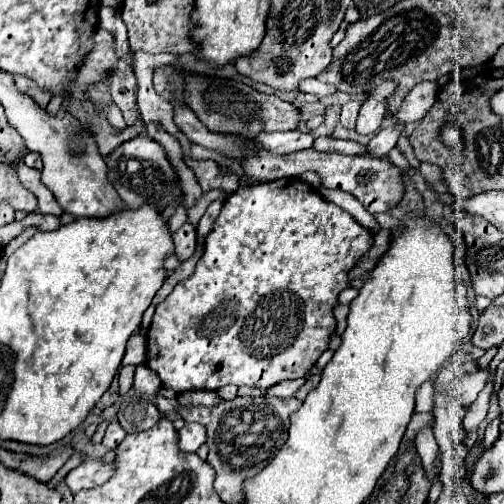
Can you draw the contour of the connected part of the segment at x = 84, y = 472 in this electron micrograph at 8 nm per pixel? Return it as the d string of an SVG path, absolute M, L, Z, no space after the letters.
M87 460L85 464L73 468L67 474L65 484L69 486L69 490L73 494L77 494L79 490L101 486L103 482L109 480L111 474L113 474L113 466L111 464L103 464L101 460Z

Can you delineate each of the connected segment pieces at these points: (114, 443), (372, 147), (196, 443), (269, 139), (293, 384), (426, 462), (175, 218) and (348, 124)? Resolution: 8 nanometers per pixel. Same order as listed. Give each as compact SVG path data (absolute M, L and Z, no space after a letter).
M111 422L109 426L107 426L107 432L105 432L105 438L103 438L103 444L107 446L107 448L117 448L121 442L123 442L123 438L127 436L127 432L119 426L119 422Z
M389 126L385 130L379 130L367 144L367 154L383 158L395 148L397 140L399 140L399 126Z
M187 422L179 430L179 446L183 452L197 452L197 448L205 444L205 426L199 422Z
M291 130L291 132L259 134L255 138L255 142L261 142L261 146L267 146L271 152L275 150L277 154L285 154L285 152L297 152L297 150L311 148L313 142L315 142L315 136L311 132Z
M297 378L297 380L283 380L275 386L271 386L267 390L267 396L279 396L279 398L291 398L295 396L295 392L299 390L299 386L305 382L305 378Z
M425 430L423 436L417 438L417 450L421 452L421 460L423 460L423 468L427 470L433 470L433 464L435 464L435 458L439 454L439 446L435 442L435 436L431 430Z
M180 205L175 210L175 213L168 219L167 226L173 234L187 221L187 210L183 205Z
M349 100L341 108L341 126L343 128L355 128L357 124L357 114L359 114L359 100Z

